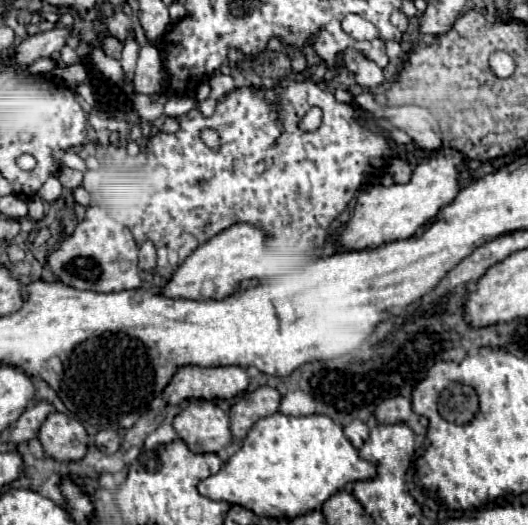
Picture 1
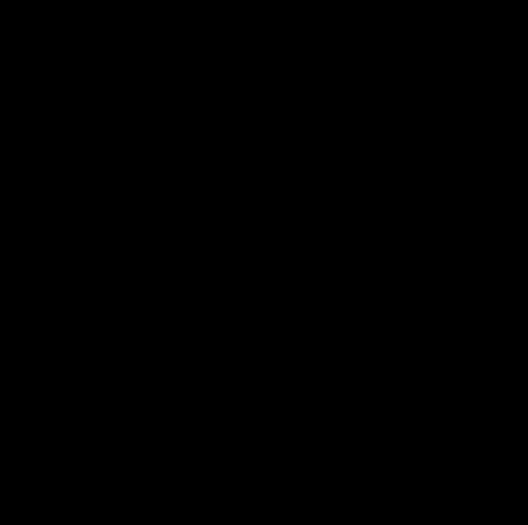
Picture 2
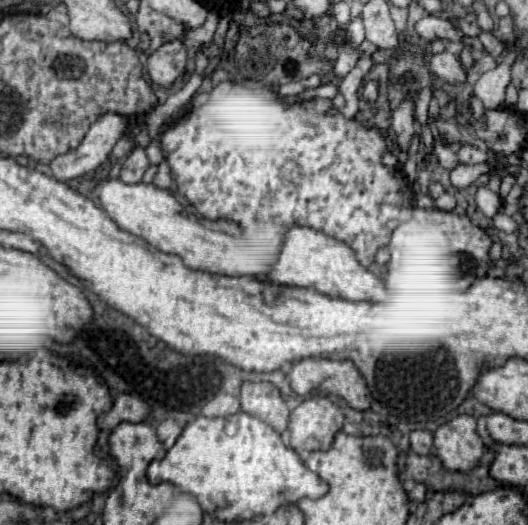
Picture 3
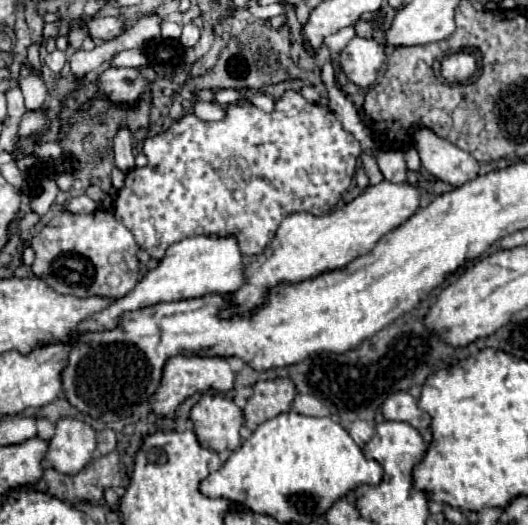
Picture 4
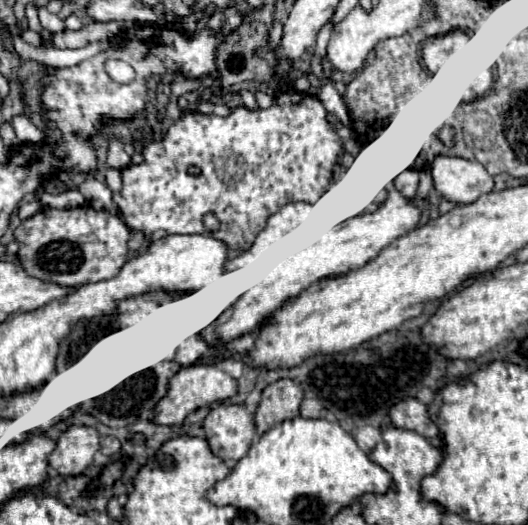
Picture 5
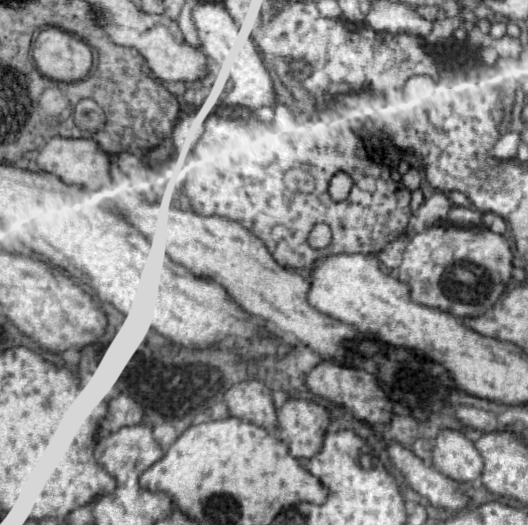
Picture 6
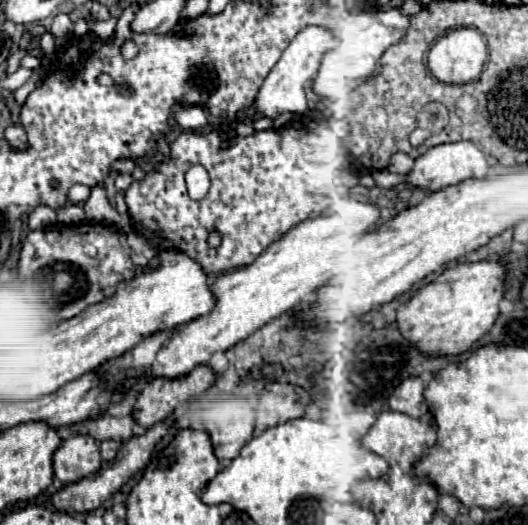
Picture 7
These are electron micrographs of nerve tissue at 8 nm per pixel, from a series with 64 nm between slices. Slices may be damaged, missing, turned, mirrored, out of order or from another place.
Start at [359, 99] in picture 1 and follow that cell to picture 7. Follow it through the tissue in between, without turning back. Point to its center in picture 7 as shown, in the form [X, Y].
[444, 165]

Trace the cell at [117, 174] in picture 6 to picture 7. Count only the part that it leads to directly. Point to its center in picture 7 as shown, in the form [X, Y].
[384, 179]

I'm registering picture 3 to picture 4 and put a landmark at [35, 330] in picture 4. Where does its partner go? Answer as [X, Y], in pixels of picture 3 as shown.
[492, 330]

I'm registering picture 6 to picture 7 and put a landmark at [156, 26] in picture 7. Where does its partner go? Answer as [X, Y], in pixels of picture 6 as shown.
[387, 22]

